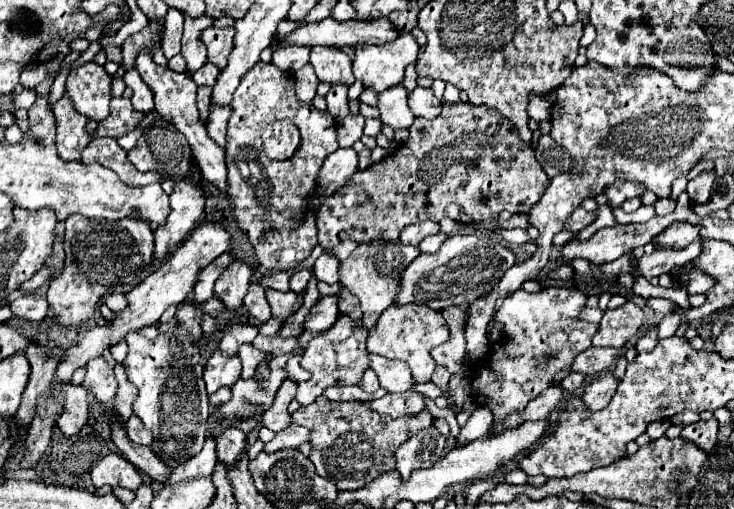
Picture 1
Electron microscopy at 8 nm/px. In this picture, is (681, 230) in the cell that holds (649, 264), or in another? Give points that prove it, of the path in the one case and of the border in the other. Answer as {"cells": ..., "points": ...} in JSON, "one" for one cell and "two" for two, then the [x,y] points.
{"cells":"two","points":[[660,247],[681,249],[687,247],[690,243],[692,243],[692,241],[695,241],[700,236]]}

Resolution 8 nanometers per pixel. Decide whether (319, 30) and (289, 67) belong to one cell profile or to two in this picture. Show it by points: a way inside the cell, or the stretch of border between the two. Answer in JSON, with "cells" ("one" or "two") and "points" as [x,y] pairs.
{"cells":"two","points":[[273,52],[276,52],[277,50],[283,48],[291,48],[291,46],[294,45],[310,46],[311,48]]}

